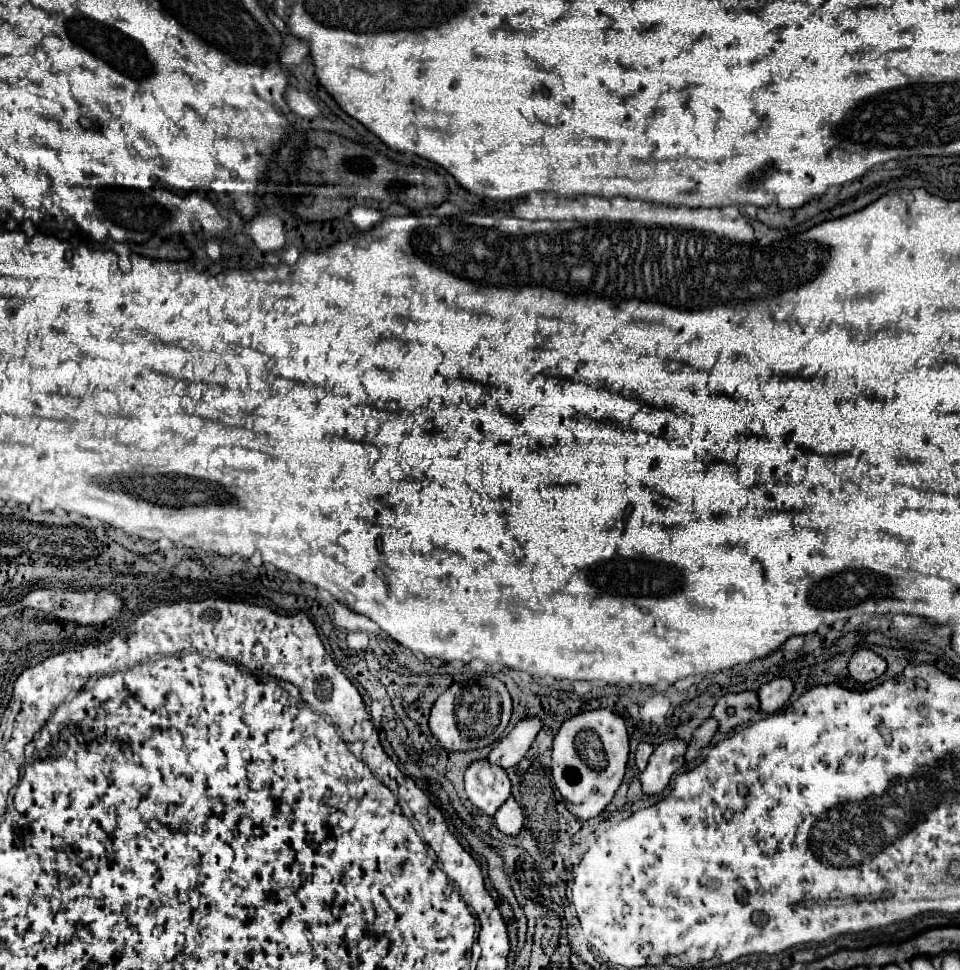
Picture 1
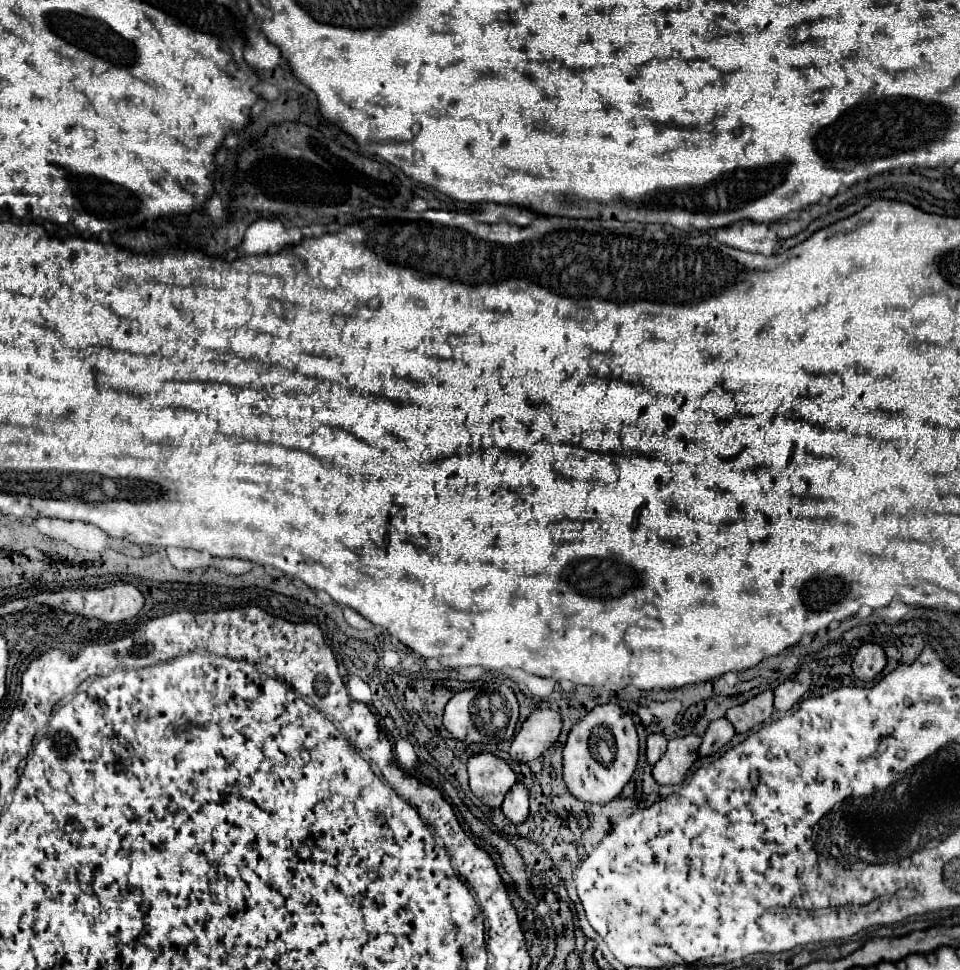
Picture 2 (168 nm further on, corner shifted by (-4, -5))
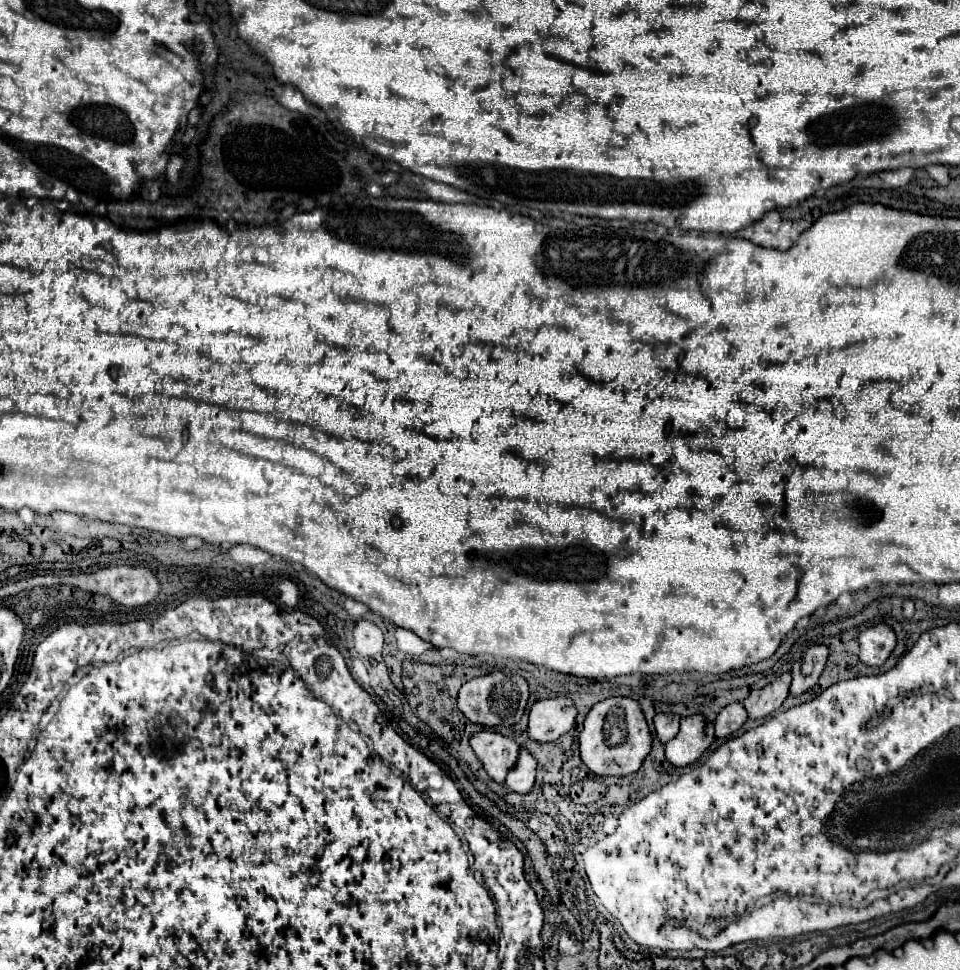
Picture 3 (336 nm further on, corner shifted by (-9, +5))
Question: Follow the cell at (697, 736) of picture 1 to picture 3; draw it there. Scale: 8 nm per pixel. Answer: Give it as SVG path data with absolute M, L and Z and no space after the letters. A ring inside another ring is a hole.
M734 702L734 704L728 704L716 718L714 722L714 728L716 728L716 738L724 738L724 736L730 736L732 732L736 732L744 722L746 722L746 710L742 708L742 704Z

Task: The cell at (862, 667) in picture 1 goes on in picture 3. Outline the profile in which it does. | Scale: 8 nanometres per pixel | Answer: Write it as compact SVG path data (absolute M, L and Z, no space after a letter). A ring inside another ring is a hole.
M886 624L864 628L858 640L860 640L858 658L866 666L882 666L896 646L896 634Z

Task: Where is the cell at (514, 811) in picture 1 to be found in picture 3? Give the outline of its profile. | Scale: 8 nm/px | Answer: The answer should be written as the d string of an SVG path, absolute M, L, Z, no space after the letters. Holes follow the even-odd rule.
M520 750L516 766L506 776L506 786L516 794L528 794L534 788L536 760L528 750Z

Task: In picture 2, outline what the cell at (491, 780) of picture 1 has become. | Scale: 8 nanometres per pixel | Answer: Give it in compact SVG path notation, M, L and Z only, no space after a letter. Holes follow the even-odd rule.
M479 752L469 758L469 784L475 796L479 796L487 806L499 808L507 790L517 782L511 766L491 752Z

